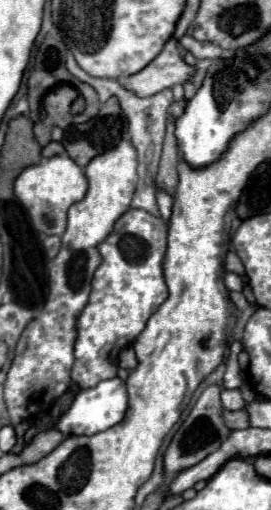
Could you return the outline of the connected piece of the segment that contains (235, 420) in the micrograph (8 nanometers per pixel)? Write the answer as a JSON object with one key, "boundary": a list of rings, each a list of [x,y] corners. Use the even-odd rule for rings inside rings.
{"boundary":[[[223,409],[223,421],[229,429],[247,429],[249,427],[247,413],[243,413],[243,411],[225,411]]]}

